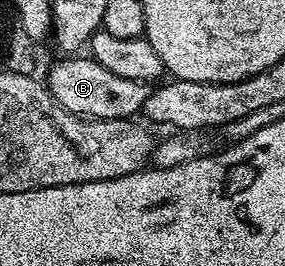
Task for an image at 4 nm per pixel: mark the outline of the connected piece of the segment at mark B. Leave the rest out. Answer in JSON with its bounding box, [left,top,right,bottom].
[48,56,151,120]

